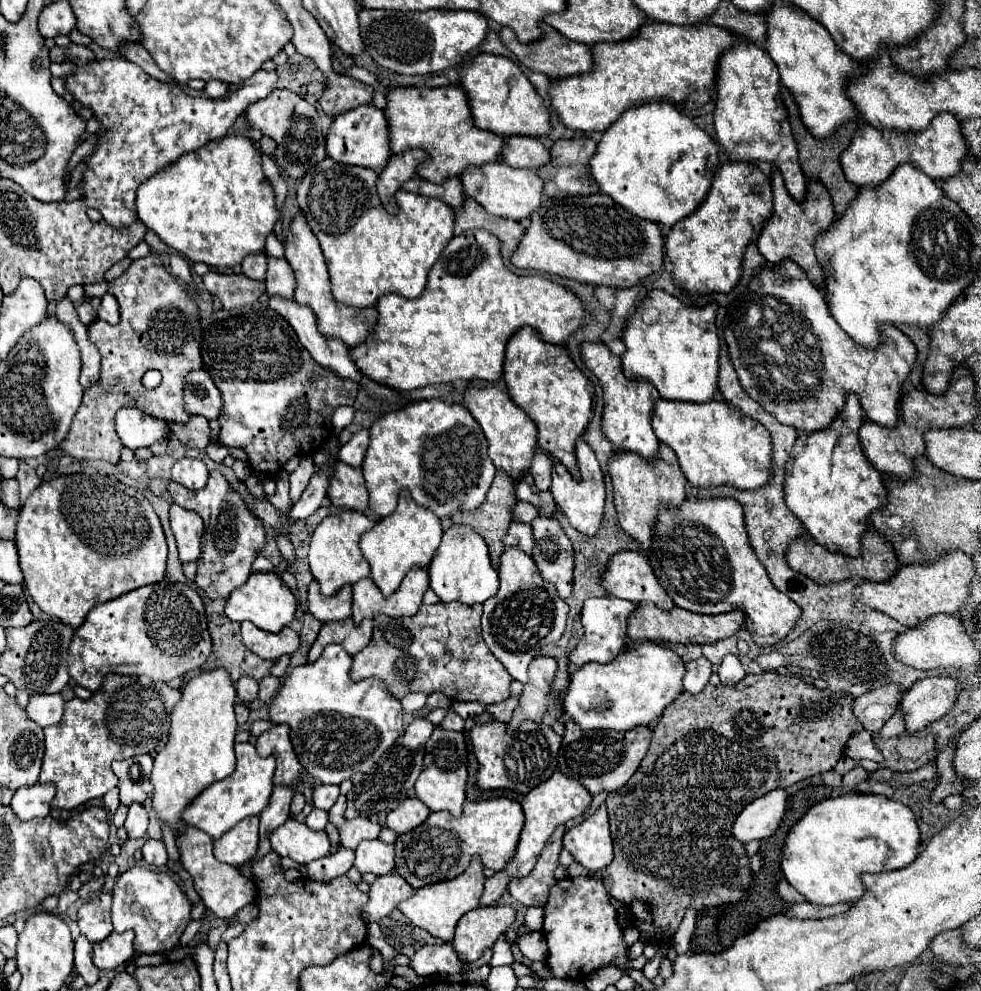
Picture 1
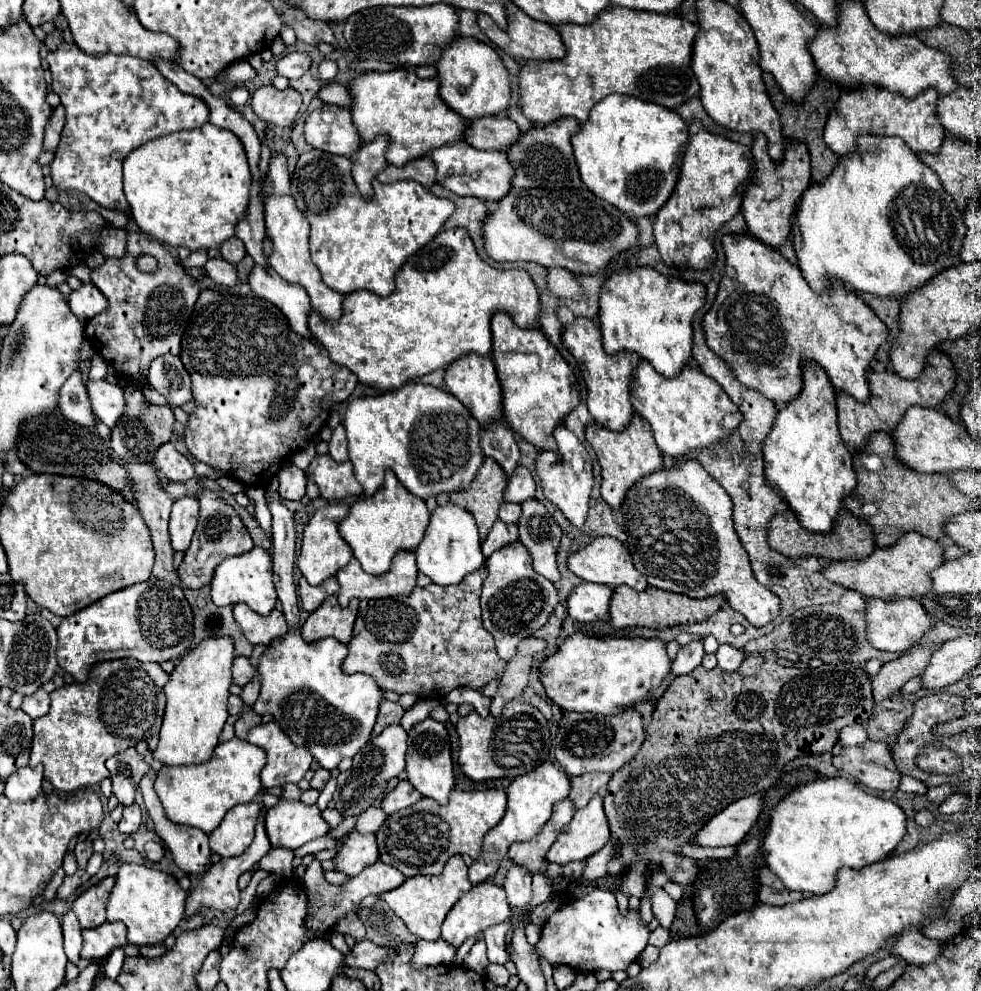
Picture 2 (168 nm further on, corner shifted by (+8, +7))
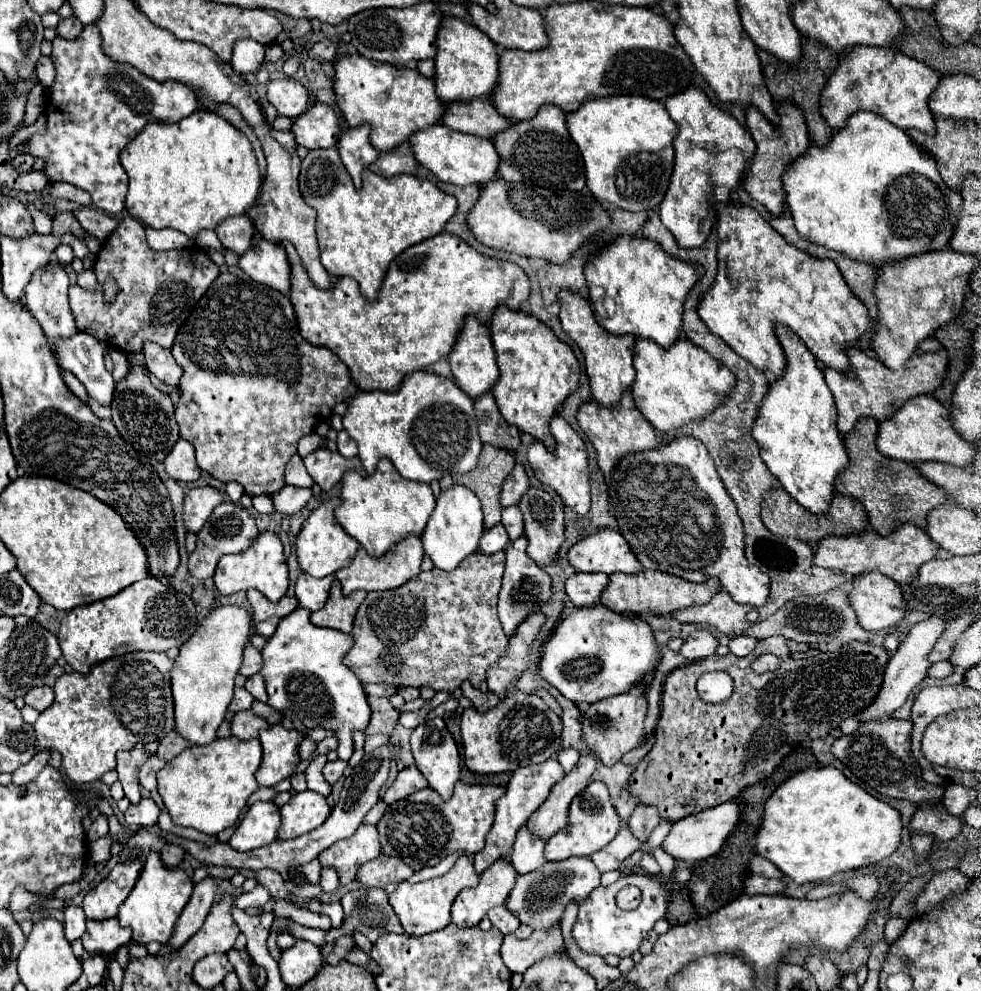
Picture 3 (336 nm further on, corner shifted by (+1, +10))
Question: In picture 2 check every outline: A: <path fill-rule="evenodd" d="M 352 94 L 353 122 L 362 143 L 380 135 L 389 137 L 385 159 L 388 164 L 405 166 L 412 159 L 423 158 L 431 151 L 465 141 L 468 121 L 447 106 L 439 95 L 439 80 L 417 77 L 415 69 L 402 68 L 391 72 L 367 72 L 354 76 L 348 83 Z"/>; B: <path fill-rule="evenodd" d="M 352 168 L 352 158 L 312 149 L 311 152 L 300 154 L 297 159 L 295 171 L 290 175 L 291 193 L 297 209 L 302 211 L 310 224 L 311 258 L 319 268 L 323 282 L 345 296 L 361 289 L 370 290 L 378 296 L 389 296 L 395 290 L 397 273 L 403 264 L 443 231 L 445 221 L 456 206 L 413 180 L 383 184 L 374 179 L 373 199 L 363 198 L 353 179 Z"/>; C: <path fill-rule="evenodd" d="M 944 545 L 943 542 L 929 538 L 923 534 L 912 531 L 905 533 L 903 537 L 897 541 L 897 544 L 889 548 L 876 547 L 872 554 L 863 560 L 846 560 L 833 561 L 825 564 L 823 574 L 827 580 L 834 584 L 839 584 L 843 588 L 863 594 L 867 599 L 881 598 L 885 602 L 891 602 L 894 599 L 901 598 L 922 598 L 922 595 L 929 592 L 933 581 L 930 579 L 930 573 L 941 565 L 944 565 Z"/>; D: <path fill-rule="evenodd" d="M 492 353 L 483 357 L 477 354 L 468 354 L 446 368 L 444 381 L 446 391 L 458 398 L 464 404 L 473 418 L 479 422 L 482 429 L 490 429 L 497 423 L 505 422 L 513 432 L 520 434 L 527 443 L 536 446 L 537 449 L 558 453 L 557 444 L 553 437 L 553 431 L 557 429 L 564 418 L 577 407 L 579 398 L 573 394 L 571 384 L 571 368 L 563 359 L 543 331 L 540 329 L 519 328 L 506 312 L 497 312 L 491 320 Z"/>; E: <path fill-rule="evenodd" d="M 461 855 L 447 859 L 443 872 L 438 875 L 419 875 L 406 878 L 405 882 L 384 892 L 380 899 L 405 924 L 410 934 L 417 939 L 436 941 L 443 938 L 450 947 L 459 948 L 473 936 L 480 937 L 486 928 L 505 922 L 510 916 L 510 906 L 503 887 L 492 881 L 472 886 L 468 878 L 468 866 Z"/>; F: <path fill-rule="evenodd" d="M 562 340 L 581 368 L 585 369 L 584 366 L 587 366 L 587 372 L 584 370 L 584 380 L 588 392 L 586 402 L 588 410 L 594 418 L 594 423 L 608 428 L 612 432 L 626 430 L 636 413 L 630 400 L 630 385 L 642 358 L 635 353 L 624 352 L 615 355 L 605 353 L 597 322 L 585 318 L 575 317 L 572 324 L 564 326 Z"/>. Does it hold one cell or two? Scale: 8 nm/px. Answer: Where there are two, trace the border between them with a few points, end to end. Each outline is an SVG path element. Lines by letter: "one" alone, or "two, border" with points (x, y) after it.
A: one
B: one
C: one
D: two, border (490, 356), (501, 388), (501, 404), (505, 421)
E: two, border (472, 886), (444, 917), (440, 927), (442, 937)
F: one

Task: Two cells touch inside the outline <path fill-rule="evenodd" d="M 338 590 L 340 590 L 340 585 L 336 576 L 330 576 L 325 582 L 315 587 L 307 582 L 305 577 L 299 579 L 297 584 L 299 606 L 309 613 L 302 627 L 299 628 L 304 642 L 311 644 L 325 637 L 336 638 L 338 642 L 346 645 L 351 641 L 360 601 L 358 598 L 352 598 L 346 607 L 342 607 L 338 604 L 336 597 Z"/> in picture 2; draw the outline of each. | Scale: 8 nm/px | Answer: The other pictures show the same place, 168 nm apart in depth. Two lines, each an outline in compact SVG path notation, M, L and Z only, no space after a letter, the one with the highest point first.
M330 576L325 582L315 587L307 582L305 577L301 577L297 584L299 606L311 614L321 606L326 598L336 597L338 590L340 590L340 585L336 576Z
M329 596L299 628L303 641L311 644L325 637L333 637L342 644L349 644L359 605L359 599L352 598L346 607L342 607L337 597Z

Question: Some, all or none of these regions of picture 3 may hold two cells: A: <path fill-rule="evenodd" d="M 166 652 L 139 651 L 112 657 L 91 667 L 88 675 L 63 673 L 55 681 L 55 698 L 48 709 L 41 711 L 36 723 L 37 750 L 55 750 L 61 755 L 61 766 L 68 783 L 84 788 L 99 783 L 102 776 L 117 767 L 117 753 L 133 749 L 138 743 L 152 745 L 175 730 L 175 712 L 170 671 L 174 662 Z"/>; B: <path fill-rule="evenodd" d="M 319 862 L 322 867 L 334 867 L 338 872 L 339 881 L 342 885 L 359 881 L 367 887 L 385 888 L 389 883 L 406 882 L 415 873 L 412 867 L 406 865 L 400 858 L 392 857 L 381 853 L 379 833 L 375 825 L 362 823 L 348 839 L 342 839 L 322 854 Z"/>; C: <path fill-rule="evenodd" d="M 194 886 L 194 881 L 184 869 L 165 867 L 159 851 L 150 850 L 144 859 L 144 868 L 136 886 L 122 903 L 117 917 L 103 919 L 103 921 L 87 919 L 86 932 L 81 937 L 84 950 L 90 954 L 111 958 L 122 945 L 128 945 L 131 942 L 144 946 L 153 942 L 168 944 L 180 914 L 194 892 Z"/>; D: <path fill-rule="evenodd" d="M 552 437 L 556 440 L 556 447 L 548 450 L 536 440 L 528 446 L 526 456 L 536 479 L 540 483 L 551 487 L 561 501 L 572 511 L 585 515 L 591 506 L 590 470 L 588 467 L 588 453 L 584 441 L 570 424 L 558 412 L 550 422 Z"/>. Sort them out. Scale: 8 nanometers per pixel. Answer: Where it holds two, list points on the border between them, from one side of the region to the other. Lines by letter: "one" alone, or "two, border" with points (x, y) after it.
A: one
B: two, border (381, 853), (368, 860), (356, 872), (357, 878)
C: two, border (117, 917), (118, 922), (122, 926), (127, 926), (131, 930), (131, 941)
D: one

